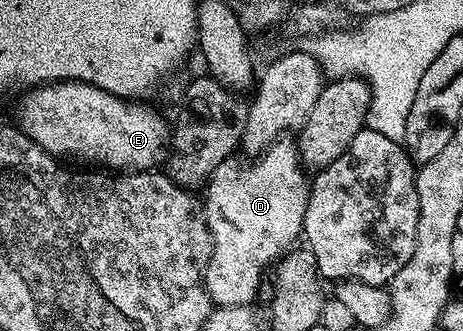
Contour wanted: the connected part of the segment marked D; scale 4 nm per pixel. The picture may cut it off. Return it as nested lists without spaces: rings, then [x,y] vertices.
[[[280,138],[264,148],[267,149],[256,160],[232,158],[221,162],[221,166],[213,170],[205,185],[205,215],[213,238],[213,254],[203,272],[203,284],[211,296],[212,305],[215,306],[255,304],[255,295],[258,294],[259,283],[263,280],[263,268],[270,269],[300,239],[303,231],[309,176],[299,158],[296,141]]]

